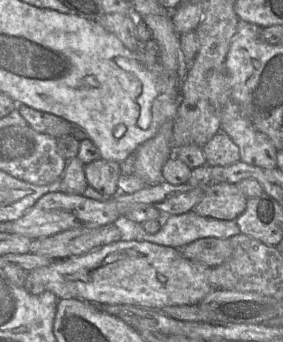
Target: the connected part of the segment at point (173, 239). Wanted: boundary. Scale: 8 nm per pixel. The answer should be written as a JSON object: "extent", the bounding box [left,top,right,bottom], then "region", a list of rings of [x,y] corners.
{"extent":[135,210,241,249],"region":[[[193,210],[180,215],[164,215],[158,232],[149,234],[135,222],[135,241],[151,242],[180,249],[201,238],[230,239],[241,231],[236,220],[218,220],[203,217]]]}

